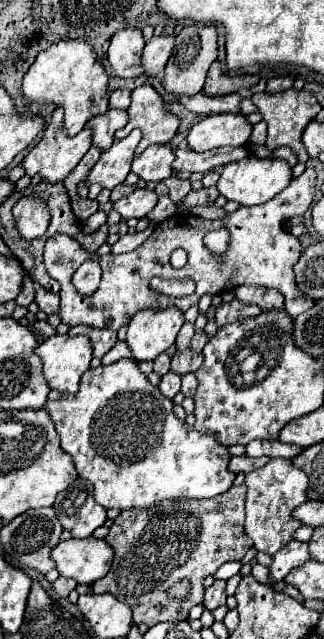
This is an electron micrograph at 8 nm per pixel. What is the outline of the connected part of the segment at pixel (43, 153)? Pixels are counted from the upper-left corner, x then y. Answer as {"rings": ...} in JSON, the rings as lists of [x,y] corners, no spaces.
{"rings":[[[56,107],[56,111],[52,113],[52,119],[42,135],[42,139],[30,149],[30,153],[24,157],[24,167],[26,167],[26,175],[34,175],[34,173],[40,173],[42,179],[46,179],[48,183],[63,182],[69,173],[78,165],[84,153],[90,149],[92,145],[92,129],[86,127],[82,129],[78,135],[70,137],[62,125],[62,119],[64,119],[64,109],[62,107]]]}

